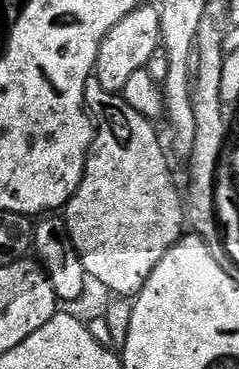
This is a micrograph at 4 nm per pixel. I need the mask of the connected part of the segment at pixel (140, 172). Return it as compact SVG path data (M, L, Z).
M94 79L86 83L84 104L94 122L94 132L92 135L92 147L88 151L88 162L84 168L84 178L78 187L78 191L70 198L66 206L66 220L68 222L68 230L70 231L70 239L73 241L78 255L81 257L82 266L84 266L87 276L98 279L98 283L106 283L106 287L117 298L132 299L139 293L140 288L146 283L146 279L150 279L154 267L158 267L158 263L162 263L166 251L170 251L170 247L174 247L185 232L186 205L182 200L181 190L179 193L176 190L175 183L172 182L172 169L168 166L168 157L164 154L163 147L160 146L160 137L156 134L155 127L152 126L155 124L149 118L142 116L138 111L134 111L134 107L130 107L130 103L126 103L121 94L106 91Z

